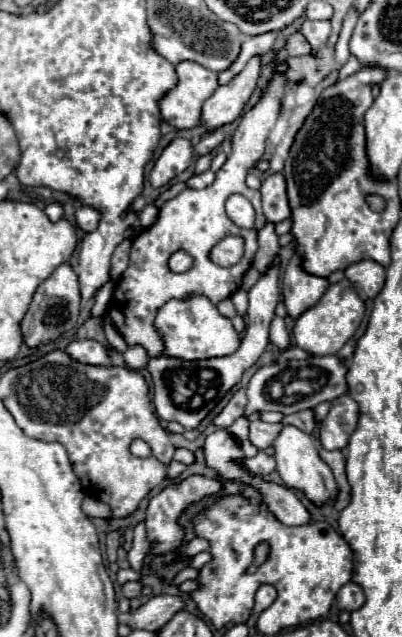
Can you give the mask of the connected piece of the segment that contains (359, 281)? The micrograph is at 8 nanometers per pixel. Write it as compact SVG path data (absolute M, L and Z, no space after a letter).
M359 261L345 269L345 277L349 279L357 295L365 301L373 299L381 291L385 283L385 267L375 261Z

